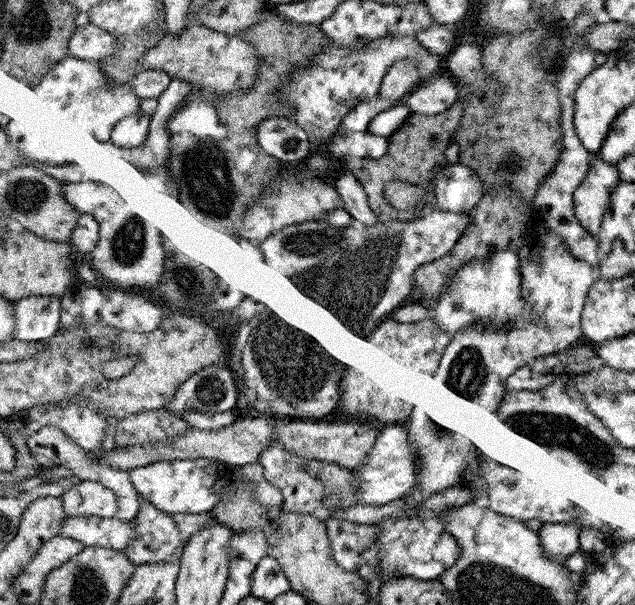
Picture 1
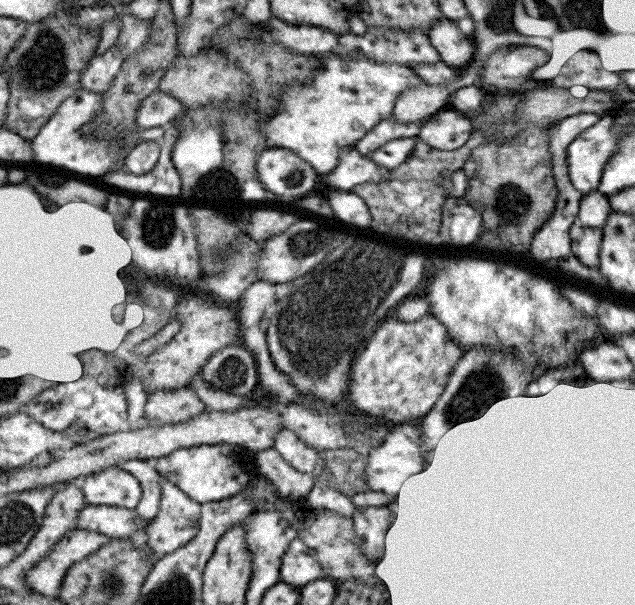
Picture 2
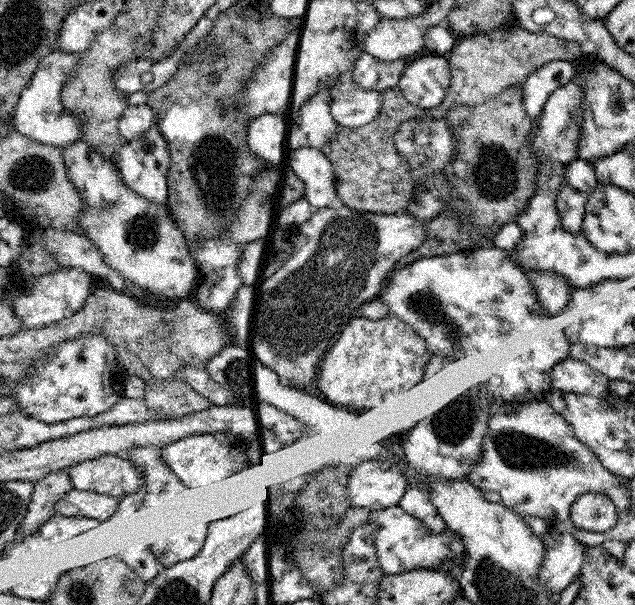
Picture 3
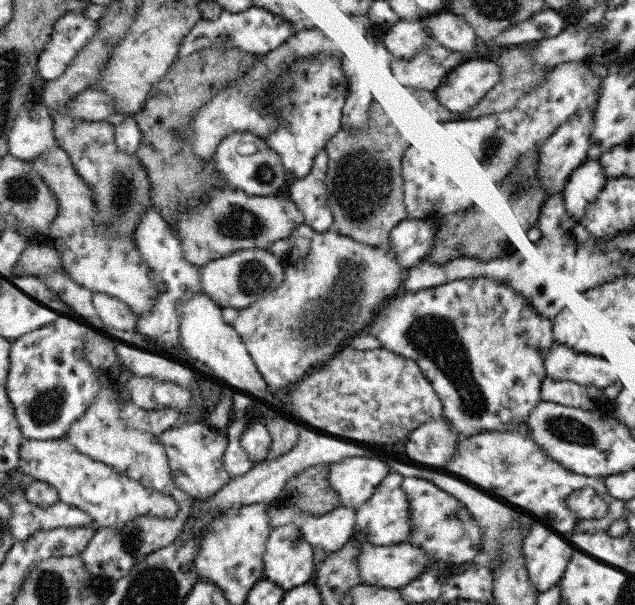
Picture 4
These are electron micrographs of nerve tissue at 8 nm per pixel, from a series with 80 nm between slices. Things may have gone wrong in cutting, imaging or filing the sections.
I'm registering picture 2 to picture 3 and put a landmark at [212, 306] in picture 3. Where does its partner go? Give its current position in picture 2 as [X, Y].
[215, 302]

